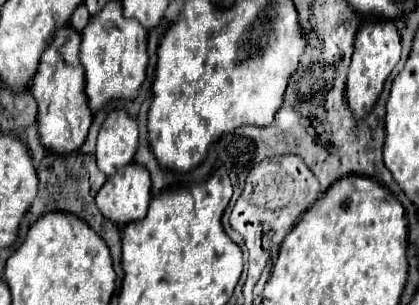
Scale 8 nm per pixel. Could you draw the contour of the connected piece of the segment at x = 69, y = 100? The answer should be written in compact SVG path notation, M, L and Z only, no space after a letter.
M72 27L60 29L54 35L54 41L50 41L48 47L44 49L36 79L32 81L30 87L38 103L40 143L44 149L56 155L66 155L80 149L82 143L86 141L92 123L92 111L84 95L84 69L78 61L78 51L80 51L80 35Z

